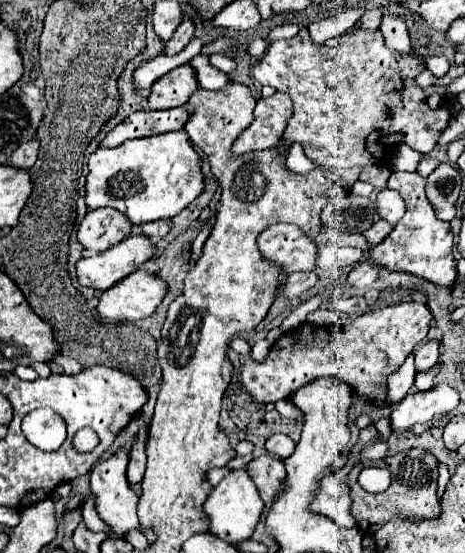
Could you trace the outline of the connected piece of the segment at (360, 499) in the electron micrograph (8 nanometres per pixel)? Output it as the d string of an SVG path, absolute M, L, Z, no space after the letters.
M425 449L401 451L397 455L385 457L383 467L391 471L391 485L383 493L367 493L365 489L361 489L361 485L357 483L357 475L361 473L359 465L355 465L349 473L349 489L351 489L351 499L353 499L351 513L357 519L357 525L363 531L363 535L369 535L369 537L375 535L375 531L381 529L395 515L405 515L415 523L423 519L439 517L441 509L439 509L439 499L437 499L437 459L433 453Z

